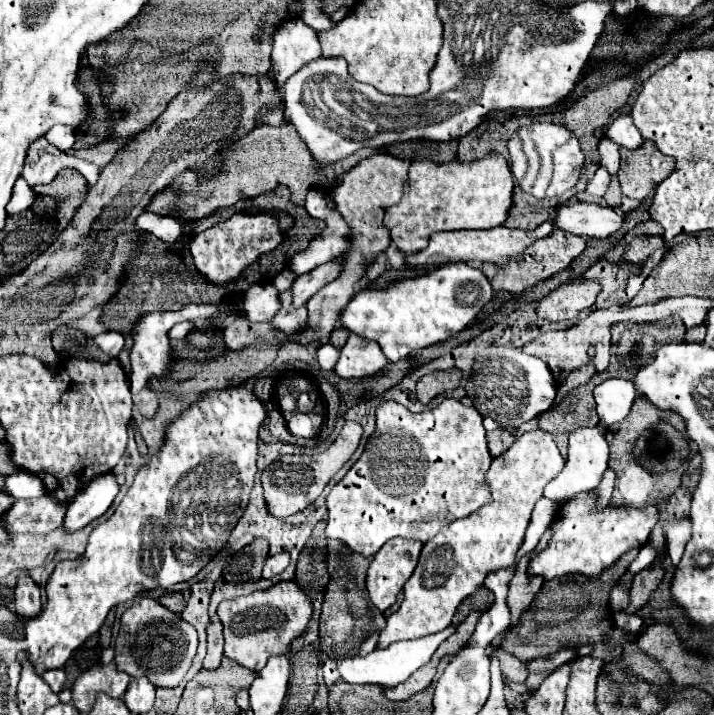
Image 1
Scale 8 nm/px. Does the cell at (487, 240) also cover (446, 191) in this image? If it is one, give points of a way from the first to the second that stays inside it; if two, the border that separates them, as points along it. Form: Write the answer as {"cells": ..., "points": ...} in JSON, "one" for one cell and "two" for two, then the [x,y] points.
{"cells":"two","points":[[407,256],[425,250],[427,248],[429,239],[432,237],[433,233],[456,230],[487,230],[493,229],[493,227],[504,226]]}

